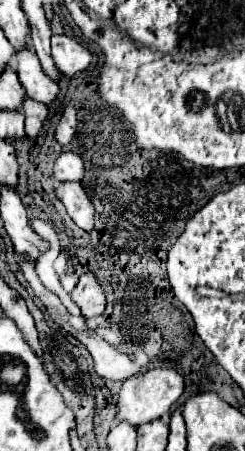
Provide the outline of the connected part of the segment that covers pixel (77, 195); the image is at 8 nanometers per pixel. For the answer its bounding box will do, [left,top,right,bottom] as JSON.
[55,181,93,231]

